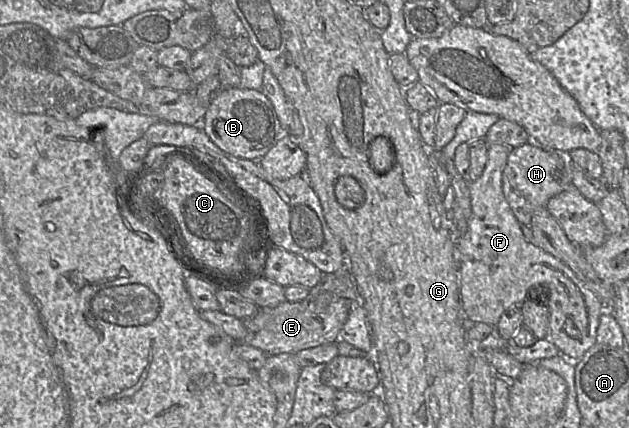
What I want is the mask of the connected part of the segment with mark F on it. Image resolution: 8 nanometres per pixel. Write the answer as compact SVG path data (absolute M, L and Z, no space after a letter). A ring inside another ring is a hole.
M488 143L488 159L482 175L469 183L472 214L467 231L457 240L460 300L462 312L471 321L496 326L501 315L511 307L520 306L533 287L548 290L549 335L560 354L573 362L578 361L596 342L600 316L605 310L601 298L581 281L574 271L553 255L527 241L521 224L508 204L502 188L502 175L511 147Z

